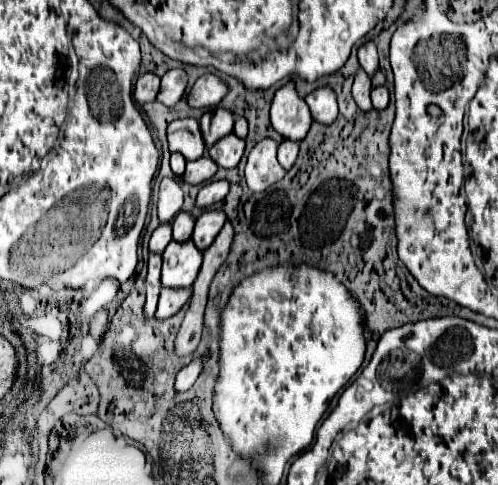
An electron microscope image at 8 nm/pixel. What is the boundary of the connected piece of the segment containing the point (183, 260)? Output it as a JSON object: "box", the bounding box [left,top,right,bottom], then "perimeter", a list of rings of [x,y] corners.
{"box":[161,241,203,289],"perimeter":[[[171,241],[163,251],[163,267],[161,267],[161,287],[167,289],[181,289],[191,287],[197,269],[201,267],[203,253],[193,249],[193,241],[177,243]]]}

